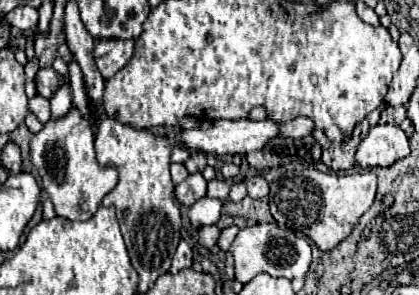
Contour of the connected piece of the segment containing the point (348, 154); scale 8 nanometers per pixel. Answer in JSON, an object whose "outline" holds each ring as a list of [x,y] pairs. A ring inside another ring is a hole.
{"outline":[[[366,122],[358,124],[358,126],[354,128],[350,140],[346,140],[346,142],[342,142],[342,144],[334,144],[332,140],[328,140],[328,138],[324,136],[324,132],[314,130],[312,136],[314,136],[314,138],[320,142],[320,146],[322,146],[322,162],[324,162],[328,168],[332,168],[332,170],[348,170],[348,168],[352,168],[352,166],[356,164],[356,162],[354,162],[356,148],[358,148],[360,140],[368,134],[366,126],[368,126]]]}

